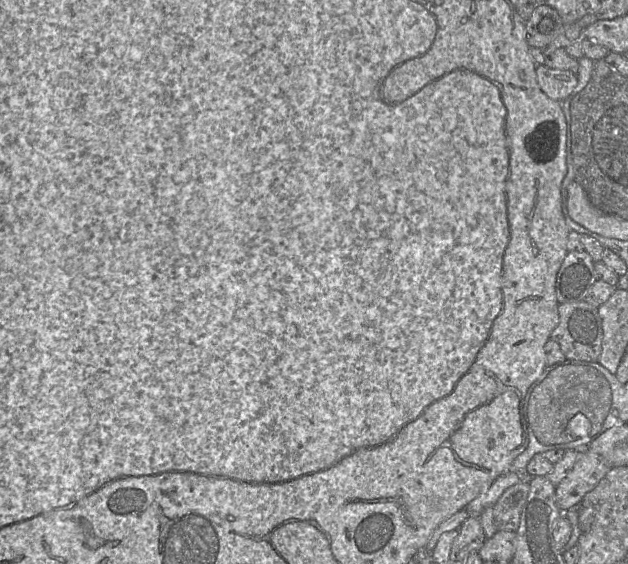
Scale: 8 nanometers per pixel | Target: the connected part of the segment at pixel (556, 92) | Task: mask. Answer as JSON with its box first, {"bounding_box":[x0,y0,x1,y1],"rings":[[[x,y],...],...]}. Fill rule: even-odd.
{"bounding_box":[536,65,578,100],"rings":[[[537,65],[536,75],[539,87],[551,99],[565,100],[578,84],[577,75],[569,70],[552,69]]]}

